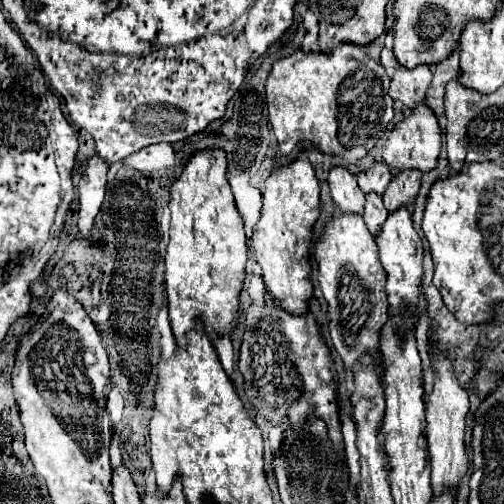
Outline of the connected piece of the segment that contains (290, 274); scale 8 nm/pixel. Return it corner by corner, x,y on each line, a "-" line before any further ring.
300,151
298,157
288,163
274,167
264,185
262,215
254,225
250,243
256,261
262,267
262,277
266,281
266,291
272,299
290,313
304,313
312,299
310,283
310,243
312,225
320,215
320,185
314,173
308,153

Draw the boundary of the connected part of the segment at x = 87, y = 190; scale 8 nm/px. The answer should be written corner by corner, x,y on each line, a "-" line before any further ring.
94,155
88,161
88,167
78,183
78,193
80,193
80,215
78,215
78,229
84,237
88,237
88,231
92,227
94,217
100,211
100,205
104,201
106,193
106,173
108,167
102,163
100,155

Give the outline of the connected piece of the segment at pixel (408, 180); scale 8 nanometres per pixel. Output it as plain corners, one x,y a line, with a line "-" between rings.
400,171
400,175
394,175
388,183
388,189
382,195
386,209
394,211
400,205
414,203
416,193
420,189
420,177
420,171

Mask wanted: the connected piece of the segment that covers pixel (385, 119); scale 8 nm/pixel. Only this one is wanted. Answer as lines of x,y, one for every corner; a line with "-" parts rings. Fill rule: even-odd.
340,43
332,53
296,49
286,59
274,61
266,83
266,101
270,123
278,139
278,149
288,155
302,141
312,141
320,147
320,151
340,155
346,163
354,163
376,145
376,141
386,133
386,127
392,121
394,101
388,95
388,83
390,77
386,69
370,59
364,47
356,43

